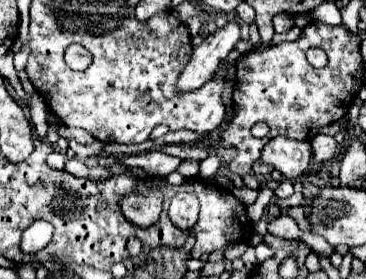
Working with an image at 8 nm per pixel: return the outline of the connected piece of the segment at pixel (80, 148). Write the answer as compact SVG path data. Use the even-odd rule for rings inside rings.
M68 139L68 147L76 153L78 159L88 159L88 157L92 157L92 155L102 153L102 145L104 145L104 143L100 143L100 141L94 141L92 145L80 145L78 141Z

